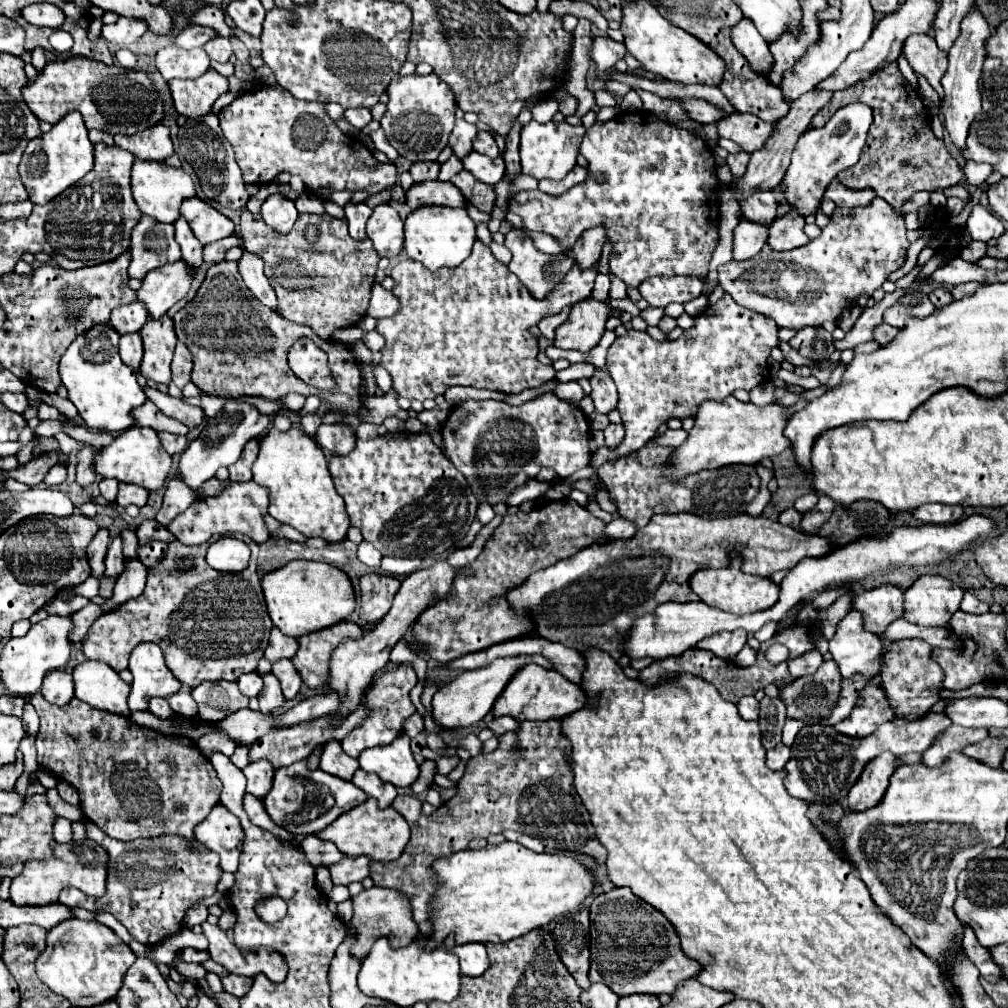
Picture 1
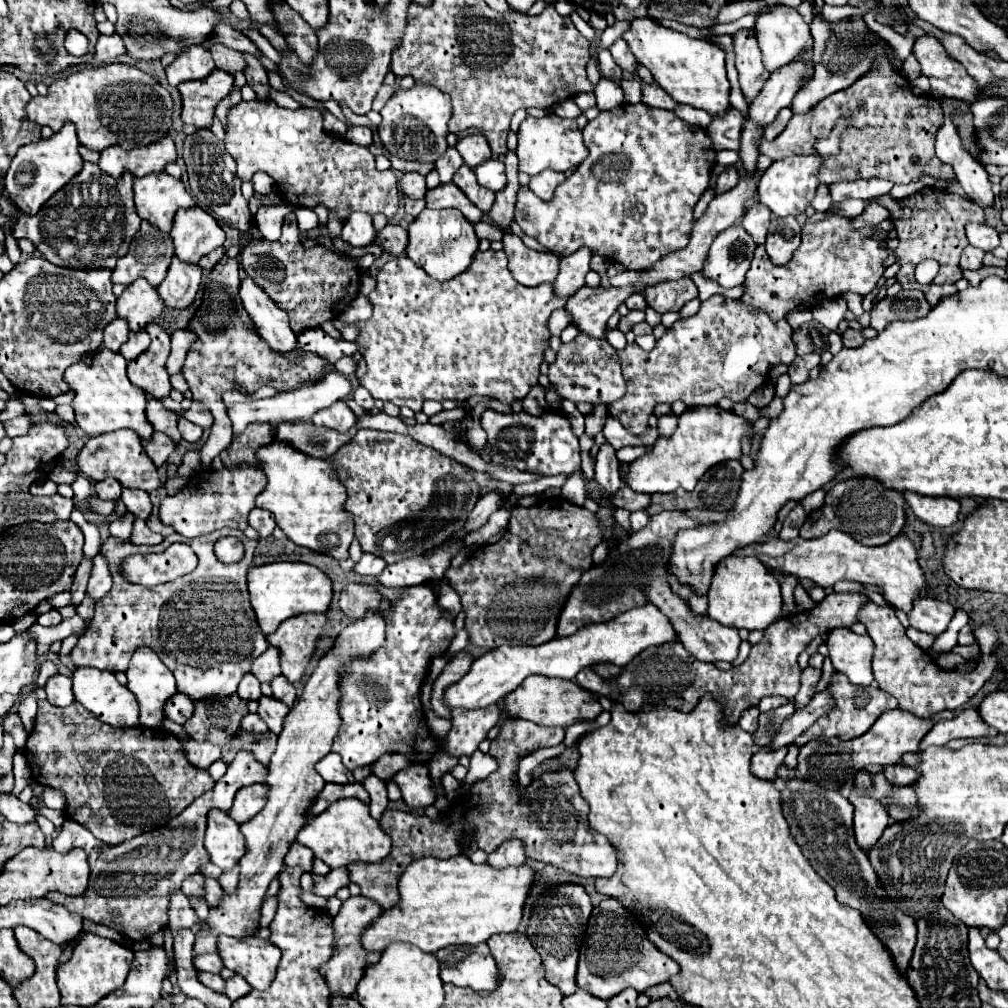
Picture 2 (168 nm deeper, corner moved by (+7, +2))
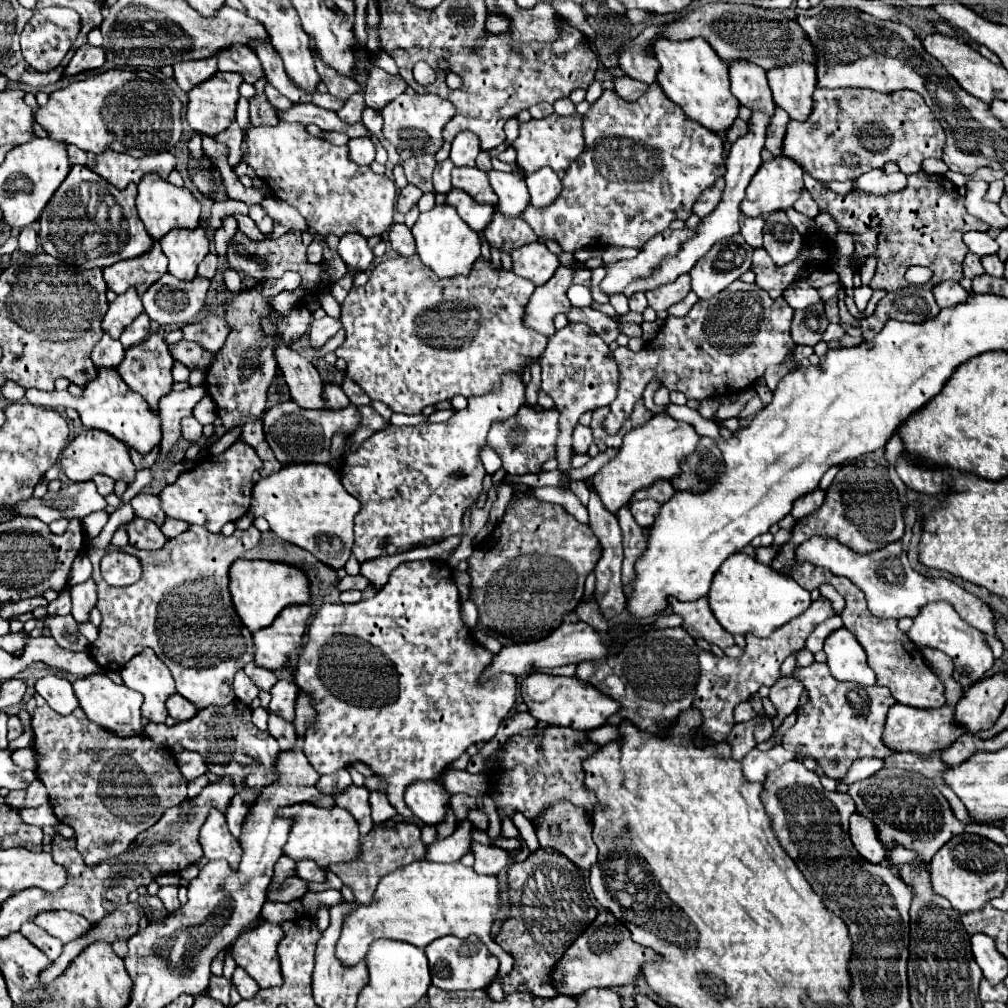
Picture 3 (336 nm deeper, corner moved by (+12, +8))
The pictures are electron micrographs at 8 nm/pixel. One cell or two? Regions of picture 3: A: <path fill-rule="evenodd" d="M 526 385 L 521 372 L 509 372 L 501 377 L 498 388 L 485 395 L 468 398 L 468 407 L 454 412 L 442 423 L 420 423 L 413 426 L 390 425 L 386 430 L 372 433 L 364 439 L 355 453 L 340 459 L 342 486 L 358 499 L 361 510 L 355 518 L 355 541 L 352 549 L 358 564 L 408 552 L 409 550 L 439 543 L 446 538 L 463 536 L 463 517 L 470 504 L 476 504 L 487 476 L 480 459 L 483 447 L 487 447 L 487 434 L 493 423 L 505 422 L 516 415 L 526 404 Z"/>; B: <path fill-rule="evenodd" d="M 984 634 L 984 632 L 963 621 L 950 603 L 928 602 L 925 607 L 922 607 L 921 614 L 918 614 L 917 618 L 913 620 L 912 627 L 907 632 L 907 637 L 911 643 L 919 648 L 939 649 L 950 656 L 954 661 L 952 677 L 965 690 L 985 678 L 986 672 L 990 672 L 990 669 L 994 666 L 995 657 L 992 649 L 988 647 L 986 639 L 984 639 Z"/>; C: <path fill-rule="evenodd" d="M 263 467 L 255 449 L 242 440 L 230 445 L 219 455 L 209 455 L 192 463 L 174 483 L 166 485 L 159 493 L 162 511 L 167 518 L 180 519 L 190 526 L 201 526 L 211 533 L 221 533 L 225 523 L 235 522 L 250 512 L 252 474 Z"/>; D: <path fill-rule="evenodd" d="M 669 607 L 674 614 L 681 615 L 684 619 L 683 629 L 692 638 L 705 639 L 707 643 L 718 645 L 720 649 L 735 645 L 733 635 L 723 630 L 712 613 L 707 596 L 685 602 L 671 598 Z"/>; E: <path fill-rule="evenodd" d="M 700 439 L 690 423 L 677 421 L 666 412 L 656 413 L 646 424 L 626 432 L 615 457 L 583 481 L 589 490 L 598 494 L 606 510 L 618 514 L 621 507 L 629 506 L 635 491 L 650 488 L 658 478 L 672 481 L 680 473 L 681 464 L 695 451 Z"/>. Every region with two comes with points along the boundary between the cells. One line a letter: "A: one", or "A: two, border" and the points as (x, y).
A: one
B: one
C: one
D: one
E: one

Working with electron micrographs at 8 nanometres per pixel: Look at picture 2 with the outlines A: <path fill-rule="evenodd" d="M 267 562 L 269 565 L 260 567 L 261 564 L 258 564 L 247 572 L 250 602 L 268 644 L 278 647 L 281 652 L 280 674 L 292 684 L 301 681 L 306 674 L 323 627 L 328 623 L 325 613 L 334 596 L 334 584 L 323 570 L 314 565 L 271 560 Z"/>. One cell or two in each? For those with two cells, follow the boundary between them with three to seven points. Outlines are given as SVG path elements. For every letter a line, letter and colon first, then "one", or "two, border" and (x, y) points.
A: two, border (324, 614), (304, 613), (291, 616), (266, 636)

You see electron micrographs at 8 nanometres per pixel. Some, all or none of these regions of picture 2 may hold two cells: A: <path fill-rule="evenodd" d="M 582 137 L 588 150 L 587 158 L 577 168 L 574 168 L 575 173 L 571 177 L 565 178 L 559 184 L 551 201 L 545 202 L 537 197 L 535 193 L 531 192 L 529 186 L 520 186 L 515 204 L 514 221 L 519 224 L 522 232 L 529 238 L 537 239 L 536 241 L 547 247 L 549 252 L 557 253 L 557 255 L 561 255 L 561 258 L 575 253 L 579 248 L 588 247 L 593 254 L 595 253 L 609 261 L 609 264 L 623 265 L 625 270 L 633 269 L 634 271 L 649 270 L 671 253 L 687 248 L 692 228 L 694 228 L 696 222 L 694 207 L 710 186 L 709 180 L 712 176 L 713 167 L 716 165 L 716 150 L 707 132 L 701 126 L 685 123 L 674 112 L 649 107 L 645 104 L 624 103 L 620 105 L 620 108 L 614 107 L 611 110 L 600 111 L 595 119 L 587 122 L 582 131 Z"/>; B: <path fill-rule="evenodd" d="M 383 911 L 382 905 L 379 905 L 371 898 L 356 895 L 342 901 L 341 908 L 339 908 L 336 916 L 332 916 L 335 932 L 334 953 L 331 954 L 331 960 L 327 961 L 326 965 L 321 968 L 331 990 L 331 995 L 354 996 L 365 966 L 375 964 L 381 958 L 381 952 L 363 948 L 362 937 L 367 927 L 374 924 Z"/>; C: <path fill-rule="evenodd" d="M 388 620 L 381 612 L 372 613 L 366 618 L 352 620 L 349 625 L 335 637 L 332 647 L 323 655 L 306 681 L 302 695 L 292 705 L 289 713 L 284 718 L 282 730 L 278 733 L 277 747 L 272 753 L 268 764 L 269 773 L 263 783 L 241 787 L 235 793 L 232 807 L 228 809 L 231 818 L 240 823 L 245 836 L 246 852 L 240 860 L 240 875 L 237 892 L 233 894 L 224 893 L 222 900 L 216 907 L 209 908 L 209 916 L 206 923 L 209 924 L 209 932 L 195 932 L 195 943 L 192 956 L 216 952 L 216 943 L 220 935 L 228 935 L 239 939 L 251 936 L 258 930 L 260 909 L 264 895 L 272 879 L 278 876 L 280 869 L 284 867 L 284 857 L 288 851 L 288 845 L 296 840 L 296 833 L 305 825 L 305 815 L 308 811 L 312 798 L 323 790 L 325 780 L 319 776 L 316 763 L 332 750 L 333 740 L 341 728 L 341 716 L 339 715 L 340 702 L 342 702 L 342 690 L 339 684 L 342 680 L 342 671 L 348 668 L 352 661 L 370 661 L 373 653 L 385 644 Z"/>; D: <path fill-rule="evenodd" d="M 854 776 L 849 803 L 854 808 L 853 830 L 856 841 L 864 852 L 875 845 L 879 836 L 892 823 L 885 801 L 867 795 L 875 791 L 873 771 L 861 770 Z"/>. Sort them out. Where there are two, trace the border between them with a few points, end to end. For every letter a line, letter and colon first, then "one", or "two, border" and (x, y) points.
A: one
B: one
C: two, border (264, 782), (268, 787), (264, 805), (248, 820), (240, 824)
D: one

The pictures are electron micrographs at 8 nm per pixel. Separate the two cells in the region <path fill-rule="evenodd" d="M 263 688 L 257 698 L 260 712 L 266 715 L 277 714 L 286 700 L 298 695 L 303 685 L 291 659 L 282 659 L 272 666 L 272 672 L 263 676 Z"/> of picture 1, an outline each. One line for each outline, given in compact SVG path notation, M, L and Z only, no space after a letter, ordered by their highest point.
M282 659L282 661L274 663L271 673L278 679L283 695L287 700L294 699L298 695L303 682L291 659Z
M270 672L263 676L263 682L262 691L257 696L260 702L259 710L266 715L276 715L287 699L284 697L280 683L273 673Z

